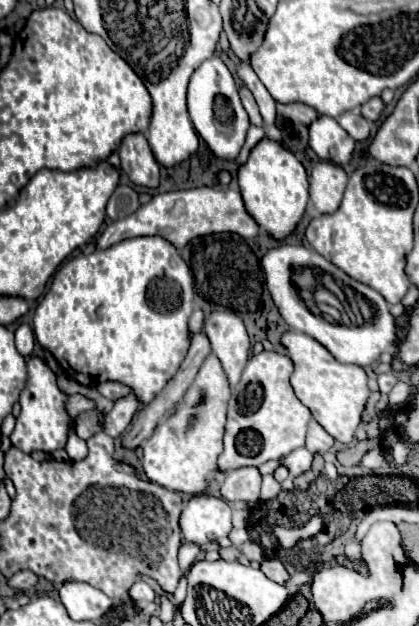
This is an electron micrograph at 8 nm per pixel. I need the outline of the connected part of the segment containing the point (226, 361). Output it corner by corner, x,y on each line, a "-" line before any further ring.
213,312
205,320
203,330
211,342
215,356
223,364
223,370
229,378
229,386
233,388
241,378
241,372
249,358
249,348
251,348
251,342
241,318
231,312

